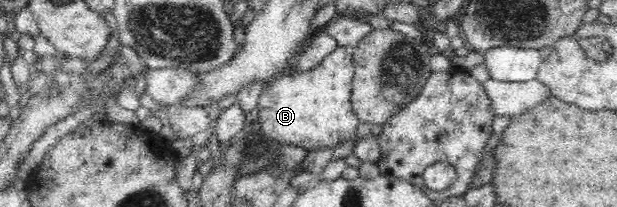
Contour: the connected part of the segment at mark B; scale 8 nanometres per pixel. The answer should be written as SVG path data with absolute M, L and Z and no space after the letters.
M339 47L325 59L321 60L309 71L287 71L281 74L271 85L266 86L260 93L258 101L258 117L261 132L276 143L298 145L307 150L337 147L356 135L360 121L353 111L351 103L351 90L354 80L354 61L352 50Z

